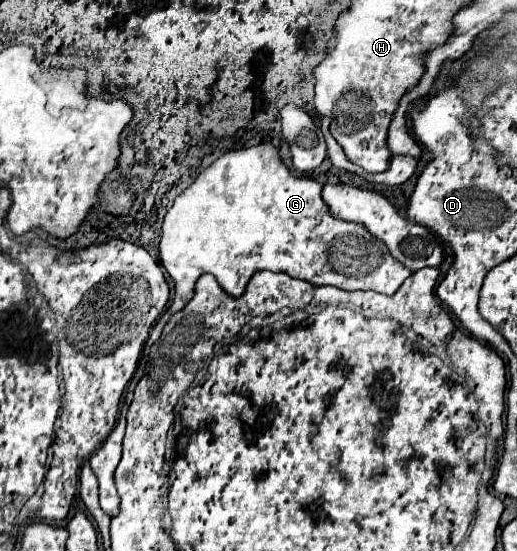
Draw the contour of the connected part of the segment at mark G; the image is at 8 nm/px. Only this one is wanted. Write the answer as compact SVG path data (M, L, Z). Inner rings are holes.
M259 144L259 146L251 146L251 148L225 152L209 168L205 168L185 192L181 192L175 198L173 206L165 214L163 236L161 236L161 244L159 244L159 258L161 258L163 266L167 268L167 272L171 274L171 278L175 280L175 300L173 300L171 308L155 322L149 338L145 342L141 361L126 390L124 401L126 409L121 409L113 432L103 442L103 446L89 458L91 470L95 472L95 476L99 480L101 508L109 516L115 516L119 510L119 496L117 496L117 490L113 484L113 472L121 460L127 408L133 400L133 393L139 380L145 375L150 348L160 338L171 314L183 310L185 304L193 298L193 286L201 274L205 274L205 272L213 274L220 282L221 288L225 292L229 292L231 296L239 296L245 290L245 286L241 286L241 284L247 284L255 270L287 272L289 276L307 280L315 286L329 284L329 286L337 286L343 290L375 290L381 294L393 294L405 282L405 278L411 274L411 270L407 270L397 260L393 260L393 256L381 256L381 264L377 264L377 268L373 268L373 272L369 272L369 276L345 276L345 248L349 248L349 240L369 240L369 244L373 244L373 236L359 224L343 222L343 220L331 216L325 202L321 200L321 188L323 186L319 182L293 176L289 172L289 168L281 162L279 152L273 144Z

